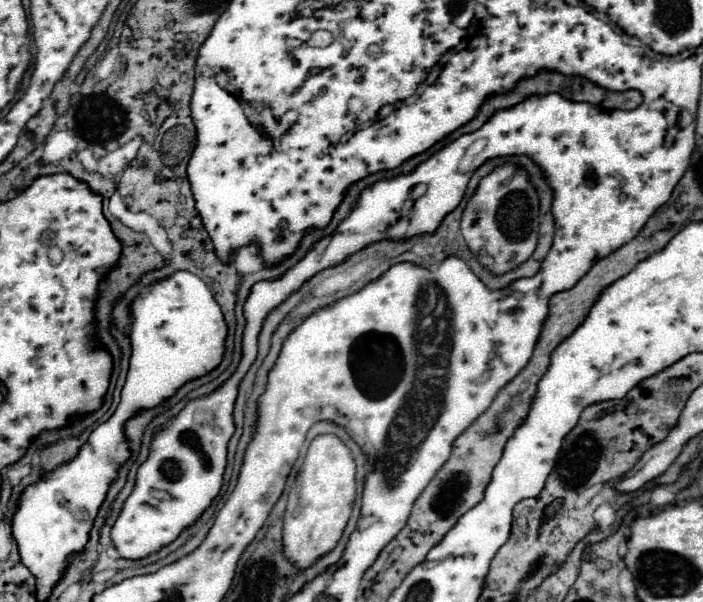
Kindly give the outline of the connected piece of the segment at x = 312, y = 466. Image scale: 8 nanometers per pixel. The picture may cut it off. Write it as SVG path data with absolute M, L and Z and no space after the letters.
M322 434L312 440L304 458L302 470L296 476L288 494L288 508L284 512L284 558L298 570L306 570L318 562L324 554L336 548L356 496L356 464L352 452L332 434Z

